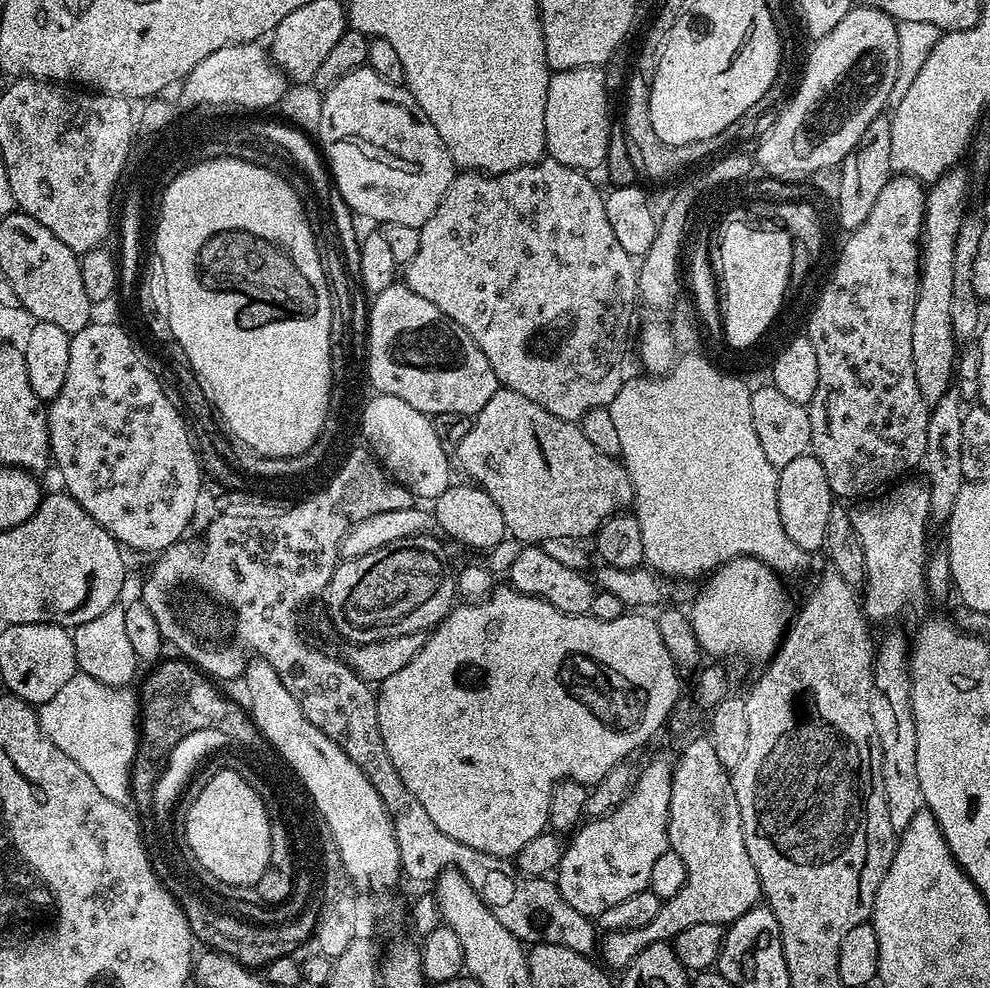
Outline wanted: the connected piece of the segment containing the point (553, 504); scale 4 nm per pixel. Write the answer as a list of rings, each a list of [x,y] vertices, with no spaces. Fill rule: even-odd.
[[[500,386],[494,395],[490,398],[490,402],[486,402],[486,406],[482,406],[482,410],[476,413],[472,420],[470,430],[465,436],[459,437],[460,445],[456,448],[456,456],[460,459],[460,464],[469,472],[471,479],[475,481],[479,487],[483,488],[486,494],[490,494],[490,498],[494,498],[494,503],[498,505],[498,510],[502,510],[502,522],[506,529],[507,535],[512,536],[524,546],[540,546],[544,540],[580,540],[583,536],[588,538],[595,537],[596,531],[605,524],[612,516],[617,516],[619,512],[631,509],[634,504],[634,489],[630,482],[630,474],[624,469],[623,463],[615,456],[607,456],[602,454],[602,450],[598,450],[586,439],[586,434],[582,434],[579,423],[571,420],[563,420],[554,414],[550,414],[546,410],[542,410],[542,406],[538,406],[538,402],[530,402],[530,398],[522,398],[522,394],[518,394],[514,390]]]

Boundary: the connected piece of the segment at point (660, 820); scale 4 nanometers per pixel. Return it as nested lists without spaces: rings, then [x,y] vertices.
[[[652,760],[636,773],[630,794],[612,812],[604,816],[589,819],[583,826],[577,827],[573,840],[567,841],[560,864],[554,873],[556,889],[578,910],[578,914],[589,918],[599,918],[602,910],[626,902],[630,894],[638,894],[648,888],[650,874],[654,870],[654,861],[666,851],[668,846],[668,815],[670,814],[670,786],[672,785],[673,761]]]

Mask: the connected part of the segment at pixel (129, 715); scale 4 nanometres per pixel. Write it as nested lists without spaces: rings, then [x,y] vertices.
[[[77,674],[70,678],[70,682],[66,682],[66,686],[62,686],[62,690],[58,690],[58,694],[54,694],[54,698],[50,698],[50,702],[41,704],[38,708],[40,725],[50,742],[54,742],[54,746],[58,746],[58,750],[62,750],[66,758],[74,758],[74,762],[82,766],[82,771],[91,778],[94,786],[98,786],[98,791],[104,797],[110,798],[110,802],[125,806],[133,803],[131,766],[135,758],[138,735],[138,696],[131,690],[128,686],[112,687],[90,676]]]

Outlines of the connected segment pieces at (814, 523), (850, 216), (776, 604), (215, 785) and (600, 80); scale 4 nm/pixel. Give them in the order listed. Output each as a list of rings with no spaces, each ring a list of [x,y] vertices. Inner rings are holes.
[[[811,454],[794,458],[785,468],[779,469],[778,478],[778,514],[782,518],[782,530],[786,530],[790,542],[798,546],[805,554],[819,553],[824,547],[826,525],[830,519],[830,510],[834,507],[834,497],[830,490],[830,482],[826,482],[826,470],[822,470],[822,462]]]
[[[878,115],[866,130],[863,131],[861,140],[856,144],[852,153],[844,159],[840,168],[842,186],[840,187],[838,198],[834,202],[836,208],[836,220],[844,227],[844,230],[851,230],[862,226],[870,214],[871,207],[878,199],[878,194],[882,194],[882,186],[891,180],[894,175],[892,159],[890,158],[890,130],[892,121],[887,115]]]
[[[739,556],[715,569],[703,581],[690,607],[693,632],[701,649],[709,657],[740,655],[744,660],[771,660],[790,623],[788,592],[780,580],[777,572],[756,556]]]
[[[224,766],[221,772],[216,772],[200,788],[200,793],[192,800],[188,808],[188,817],[184,820],[184,836],[188,839],[187,851],[194,854],[221,885],[233,884],[236,888],[251,889],[262,878],[262,870],[270,862],[270,822],[267,820],[267,810],[262,798],[255,792],[254,786],[239,774],[232,772],[231,767]]]
[[[575,68],[552,72],[548,78],[546,90],[546,138],[544,146],[551,159],[562,162],[562,166],[577,168],[580,172],[591,173],[592,168],[603,169],[604,159],[610,146],[610,134],[614,127],[612,108],[608,105],[608,80],[604,77],[605,69]]]

